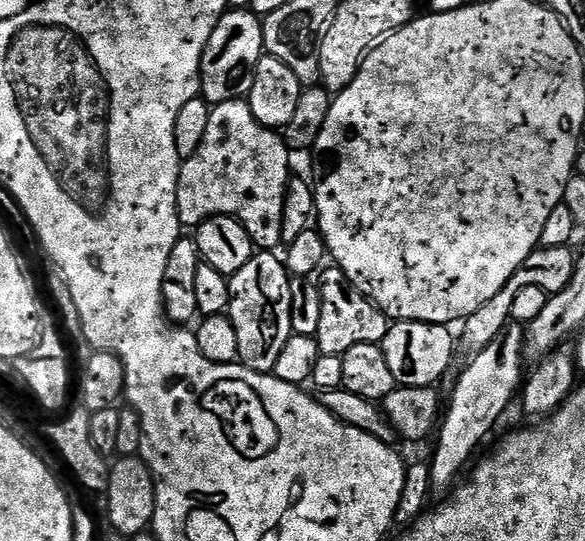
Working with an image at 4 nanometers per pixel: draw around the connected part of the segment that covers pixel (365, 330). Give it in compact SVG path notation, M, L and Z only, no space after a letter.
M327 267L321 273L318 289L320 290L320 330L316 339L321 355L342 356L348 350L352 350L352 346L381 344L390 329L392 323L390 317L385 316L368 296L356 290L356 286L348 282L348 278L338 267Z

